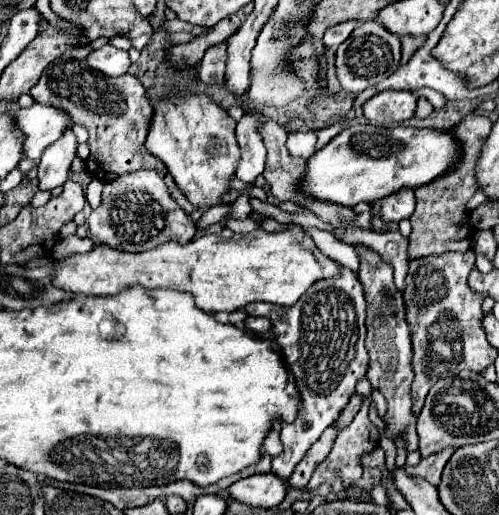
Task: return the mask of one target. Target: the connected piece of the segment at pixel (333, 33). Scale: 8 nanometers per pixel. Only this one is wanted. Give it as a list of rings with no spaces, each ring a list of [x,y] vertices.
[[[345,21],[345,23],[329,27],[327,33],[325,33],[325,37],[323,37],[325,47],[335,49],[339,43],[343,43],[353,33],[353,29],[355,29],[355,21]]]

